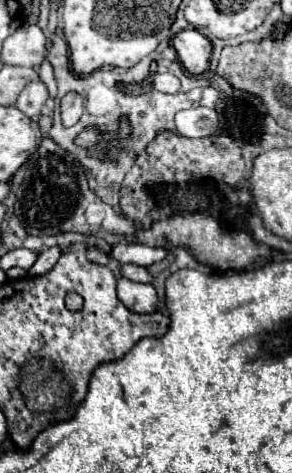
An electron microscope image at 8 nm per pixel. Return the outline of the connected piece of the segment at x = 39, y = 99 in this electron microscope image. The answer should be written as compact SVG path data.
M34 81L34 83L26 85L24 91L18 95L16 107L28 117L38 117L42 105L46 103L46 99L48 99L46 85L42 81Z

